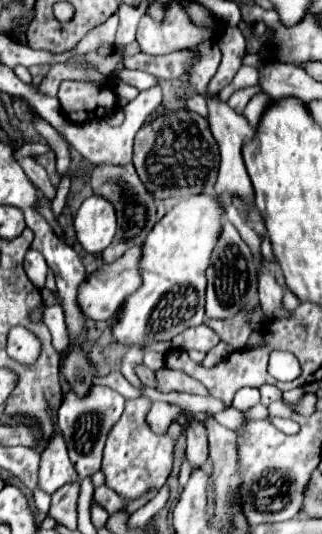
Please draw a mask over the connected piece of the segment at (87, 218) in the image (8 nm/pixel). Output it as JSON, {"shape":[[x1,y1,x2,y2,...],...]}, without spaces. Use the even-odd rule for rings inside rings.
{"shape":[[101,196,87,198,75,214,77,240,89,254,99,254,105,250,117,230,117,216,111,202]]}

